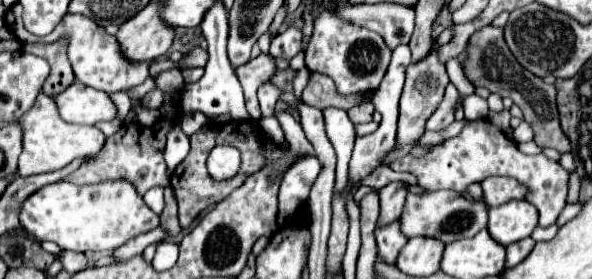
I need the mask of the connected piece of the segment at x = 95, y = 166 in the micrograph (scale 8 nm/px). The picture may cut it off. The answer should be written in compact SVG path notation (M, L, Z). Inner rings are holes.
M178 113L170 115L170 117L160 117L150 127L136 123L136 121L124 123L112 137L106 137L104 147L96 155L86 157L86 161L74 173L64 177L64 181L76 183L76 185L94 185L100 181L126 179L136 187L136 191L140 195L144 195L150 187L170 183L168 175L166 175L166 163L164 163L162 153L164 153L164 145L166 145L166 135L172 131L176 119L178 119Z

